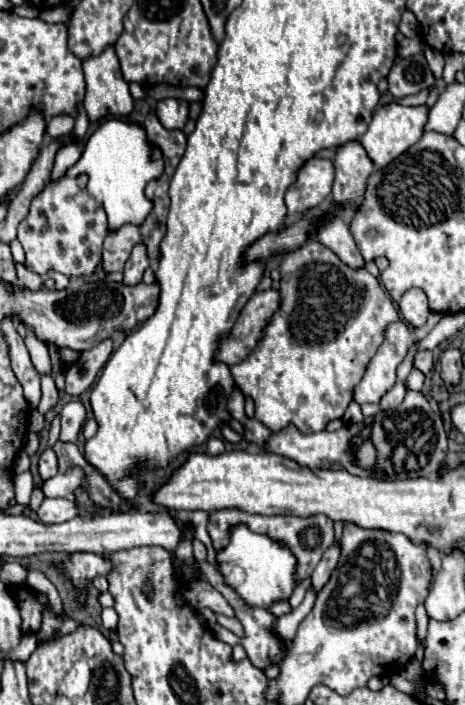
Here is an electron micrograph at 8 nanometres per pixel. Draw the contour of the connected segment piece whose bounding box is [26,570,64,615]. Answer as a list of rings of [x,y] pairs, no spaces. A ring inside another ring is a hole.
[[[37,570],[29,571],[26,584],[38,592],[44,593],[48,597],[52,612],[54,614],[59,615],[64,612],[63,602],[58,590],[44,573]]]

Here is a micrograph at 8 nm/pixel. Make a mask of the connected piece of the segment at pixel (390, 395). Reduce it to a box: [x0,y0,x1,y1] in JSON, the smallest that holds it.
[380,381,406,409]

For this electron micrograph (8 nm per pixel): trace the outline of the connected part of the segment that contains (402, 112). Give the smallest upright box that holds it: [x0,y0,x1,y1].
[360,103,428,169]

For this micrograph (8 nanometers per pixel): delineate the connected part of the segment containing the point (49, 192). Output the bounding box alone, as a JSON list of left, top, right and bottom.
[18,175,108,275]

